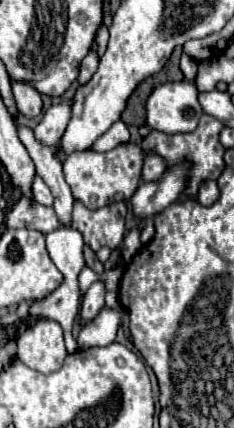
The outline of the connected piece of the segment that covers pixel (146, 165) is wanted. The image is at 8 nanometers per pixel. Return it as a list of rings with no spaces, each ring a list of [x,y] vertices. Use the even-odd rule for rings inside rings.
[[[147,151],[143,161],[143,181],[157,181],[157,177],[161,177],[163,171],[165,171],[165,159],[153,151]]]

